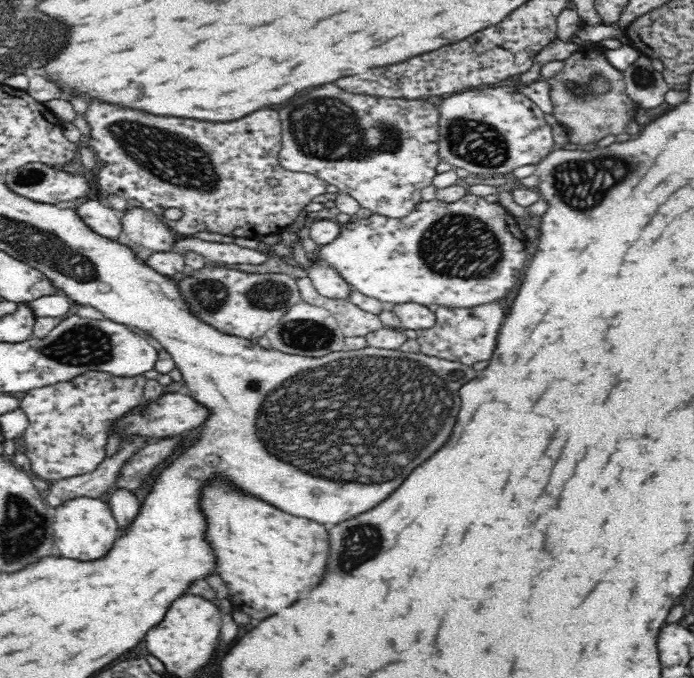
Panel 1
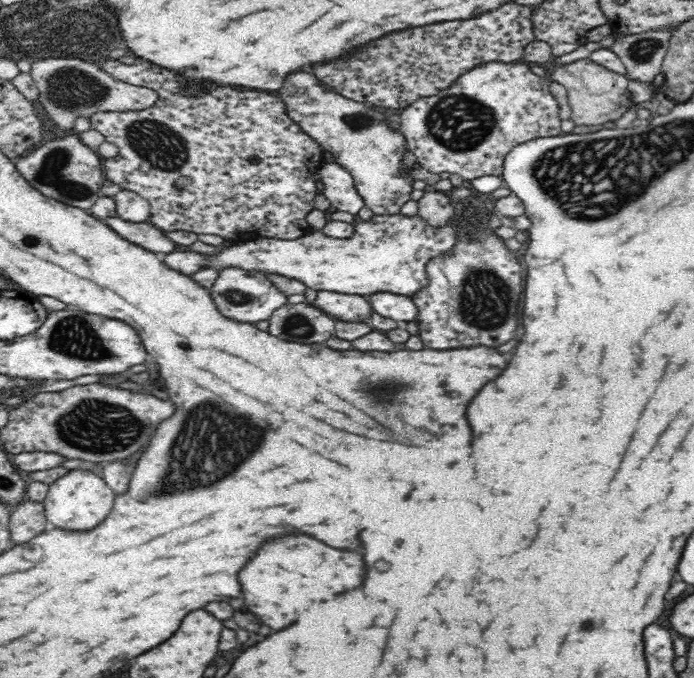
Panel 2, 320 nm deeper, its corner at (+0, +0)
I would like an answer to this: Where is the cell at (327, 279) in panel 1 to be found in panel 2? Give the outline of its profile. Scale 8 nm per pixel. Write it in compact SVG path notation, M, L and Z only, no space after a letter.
M320 291L314 305L327 315L344 322L368 322L373 313L368 300L356 294Z

